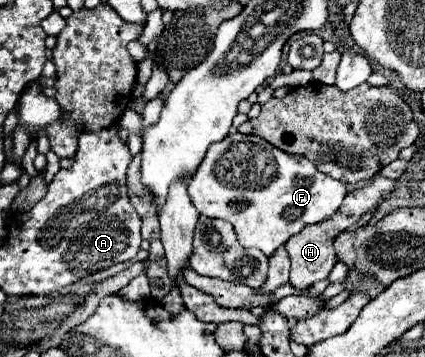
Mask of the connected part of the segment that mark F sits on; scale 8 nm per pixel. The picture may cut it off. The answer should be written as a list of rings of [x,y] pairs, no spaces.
[[[236,132],[208,148],[188,184],[188,194],[198,214],[230,222],[242,246],[254,246],[270,258],[304,226],[332,218],[346,196],[346,186],[318,172],[304,156],[282,152],[258,136]]]

